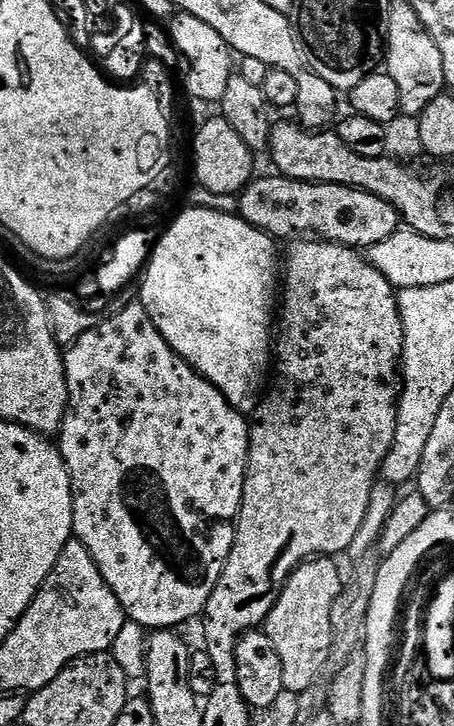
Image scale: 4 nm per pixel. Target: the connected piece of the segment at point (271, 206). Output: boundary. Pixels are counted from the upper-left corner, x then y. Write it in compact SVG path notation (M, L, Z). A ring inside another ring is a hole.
M271 174L272 176L264 176L253 179L248 187L243 192L239 193L240 210L239 215L246 222L250 222L250 226L254 226L258 230L267 232L273 238L281 238L280 236L292 236L295 232L304 232L300 234L307 234L312 238L319 238L321 240L331 240L333 244L345 244L347 248L355 248L357 250L369 250L380 242L384 242L386 238L390 238L392 234L402 228L402 221L400 214L390 202L386 202L382 198L378 198L374 194L370 194L366 190L358 190L350 186L342 186L341 184L312 184L309 180L291 180L288 176L281 176L279 174Z

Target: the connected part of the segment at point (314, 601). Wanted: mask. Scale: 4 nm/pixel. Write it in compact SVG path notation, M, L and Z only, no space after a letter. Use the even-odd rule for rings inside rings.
M313 558L304 561L292 572L274 610L265 618L262 631L274 642L278 658L282 658L282 682L285 693L299 694L307 689L318 670L329 657L331 646L330 614L342 585L342 572L332 558Z

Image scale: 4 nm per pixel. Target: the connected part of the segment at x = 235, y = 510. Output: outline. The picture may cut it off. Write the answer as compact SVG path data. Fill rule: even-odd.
M130 302L121 312L112 312L107 318L101 319L98 326L94 326L94 330L86 330L86 334L82 334L82 338L78 338L64 352L64 369L66 370L66 386L68 387L68 405L66 406L66 414L64 420L60 424L58 433L58 447L61 454L64 455L65 462L68 463L68 473L72 479L72 530L75 539L81 540L86 546L86 550L90 550L90 554L94 558L94 562L98 566L98 570L102 574L102 578L106 578L106 586L110 586L110 590L114 590L114 594L118 598L118 602L124 608L125 617L129 621L138 623L145 630L176 630L187 620L192 620L201 615L206 606L206 602L210 598L210 594L214 590L214 586L218 586L218 578L222 574L222 570L228 561L230 550L234 546L234 538L236 537L236 517L240 515L240 503L242 502L242 490L244 489L244 475L248 469L248 433L250 424L241 413L235 412L225 396L217 390L213 384L204 379L200 373L195 372L190 365L177 354L172 347L166 342L166 338L162 338L162 334L154 326L154 322L150 318L150 314L146 314L146 310L138 302Z

